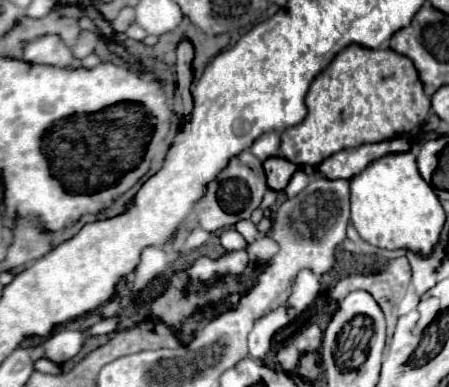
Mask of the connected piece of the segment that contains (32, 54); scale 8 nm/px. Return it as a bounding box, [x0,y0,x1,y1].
[22,34,74,66]

